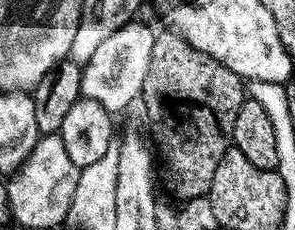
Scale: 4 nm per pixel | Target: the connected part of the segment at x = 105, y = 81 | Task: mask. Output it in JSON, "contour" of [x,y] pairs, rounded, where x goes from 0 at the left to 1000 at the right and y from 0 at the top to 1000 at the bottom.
{"contour":[[[478,87],[437,91],[407,135],[390,135],[353,191],[325,204],[312,257],[278,287],[278,422],[339,448],[376,500],[400,500],[410,474],[464,443],[481,413],[488,326],[502,326],[502,274],[515,257],[515,187],[525,130],[478,109]]]}

